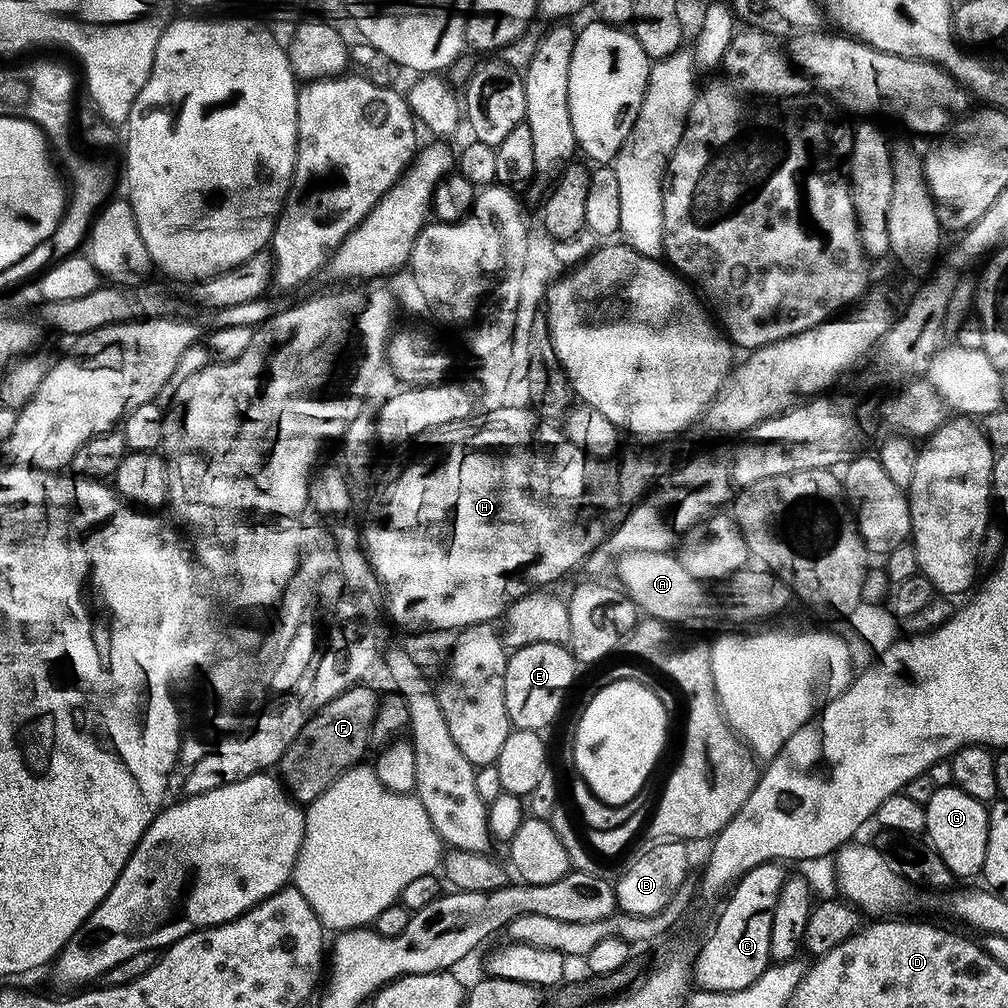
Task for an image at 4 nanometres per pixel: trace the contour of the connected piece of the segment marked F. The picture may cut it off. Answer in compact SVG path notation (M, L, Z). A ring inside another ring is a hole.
M361 682L345 690L328 703L321 703L316 716L309 715L304 721L302 734L294 738L290 750L280 759L279 775L289 796L301 806L314 802L329 788L346 769L361 763L364 751L369 751L372 723L381 702L368 684Z

